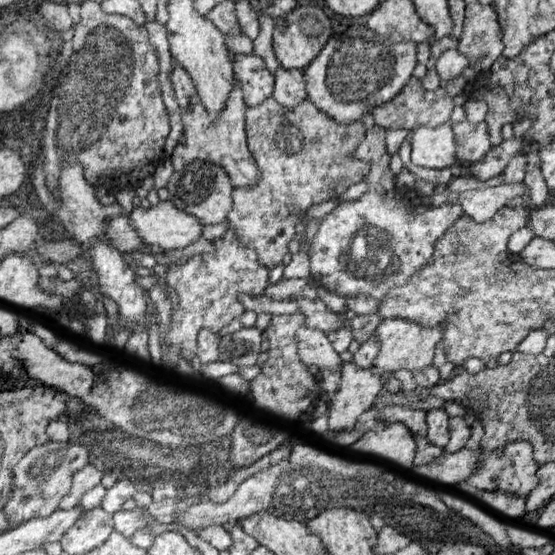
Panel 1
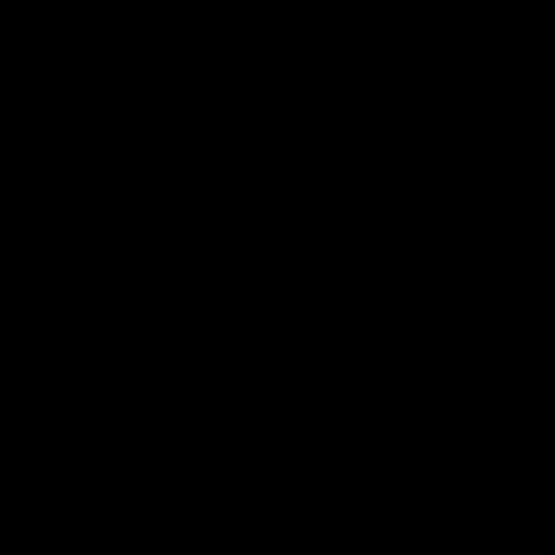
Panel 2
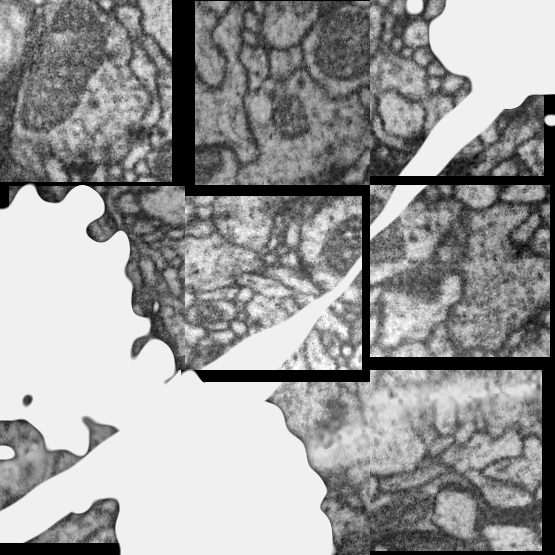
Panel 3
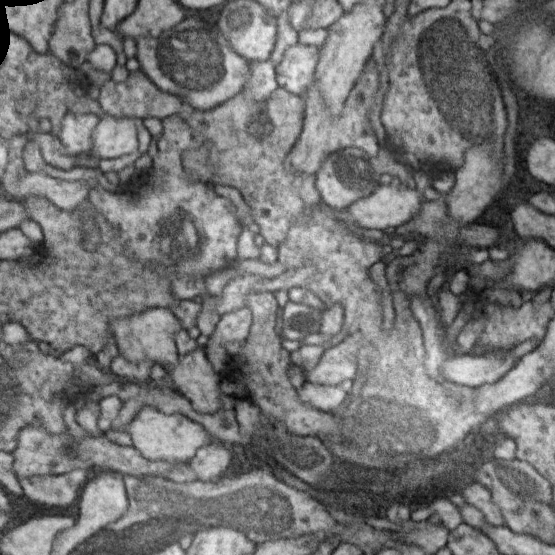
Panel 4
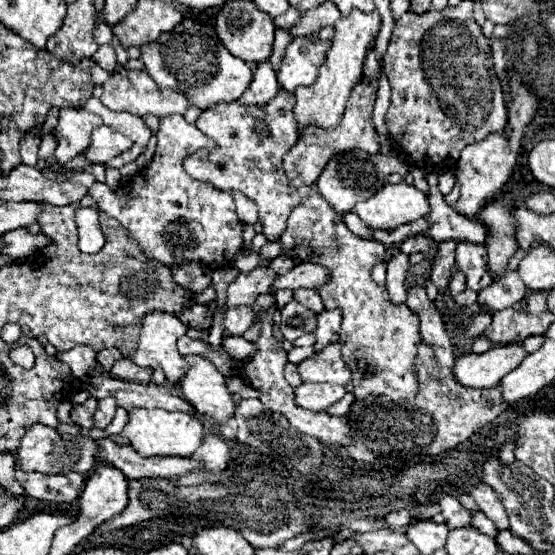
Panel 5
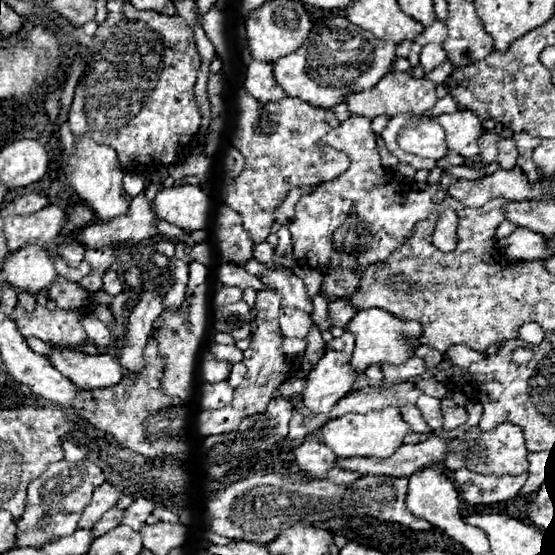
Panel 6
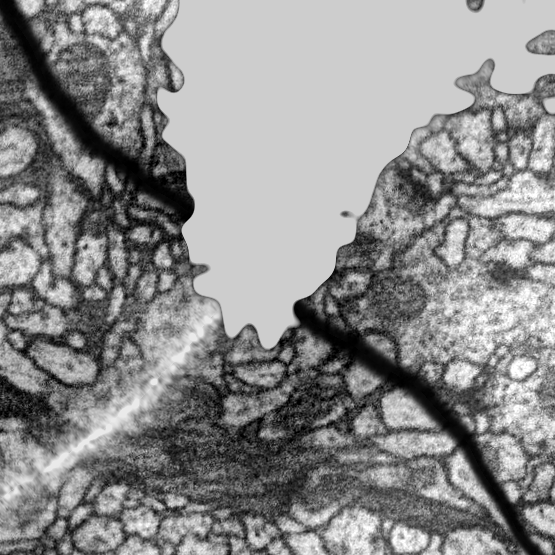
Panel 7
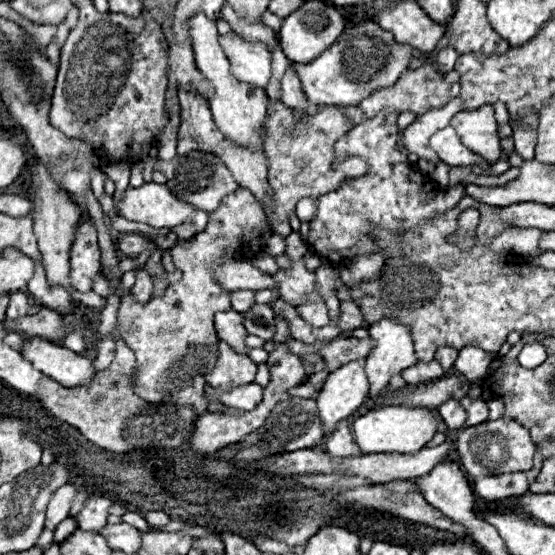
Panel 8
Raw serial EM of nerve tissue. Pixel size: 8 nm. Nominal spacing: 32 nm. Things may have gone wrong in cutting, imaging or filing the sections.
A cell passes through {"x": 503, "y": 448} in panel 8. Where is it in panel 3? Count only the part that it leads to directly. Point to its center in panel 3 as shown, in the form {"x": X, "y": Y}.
{"x": 535, "y": 467}

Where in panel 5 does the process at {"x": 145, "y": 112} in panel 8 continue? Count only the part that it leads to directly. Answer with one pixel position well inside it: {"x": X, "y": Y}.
{"x": 445, "y": 94}

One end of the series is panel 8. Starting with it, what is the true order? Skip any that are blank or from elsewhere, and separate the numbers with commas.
8, 7, 5, 6, 4, 1, 3

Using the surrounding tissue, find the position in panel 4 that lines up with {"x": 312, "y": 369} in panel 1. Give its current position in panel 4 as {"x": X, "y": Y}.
{"x": 234, "y": 350}

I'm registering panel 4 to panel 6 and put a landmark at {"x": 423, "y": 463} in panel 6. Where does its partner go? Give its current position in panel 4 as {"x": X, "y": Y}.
{"x": 112, "y": 464}

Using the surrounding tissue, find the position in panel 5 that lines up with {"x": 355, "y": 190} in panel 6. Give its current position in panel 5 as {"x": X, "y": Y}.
{"x": 176, "y": 191}

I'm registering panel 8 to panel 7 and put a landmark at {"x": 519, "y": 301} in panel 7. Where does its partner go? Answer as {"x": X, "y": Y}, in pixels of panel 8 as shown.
{"x": 531, "y": 288}

